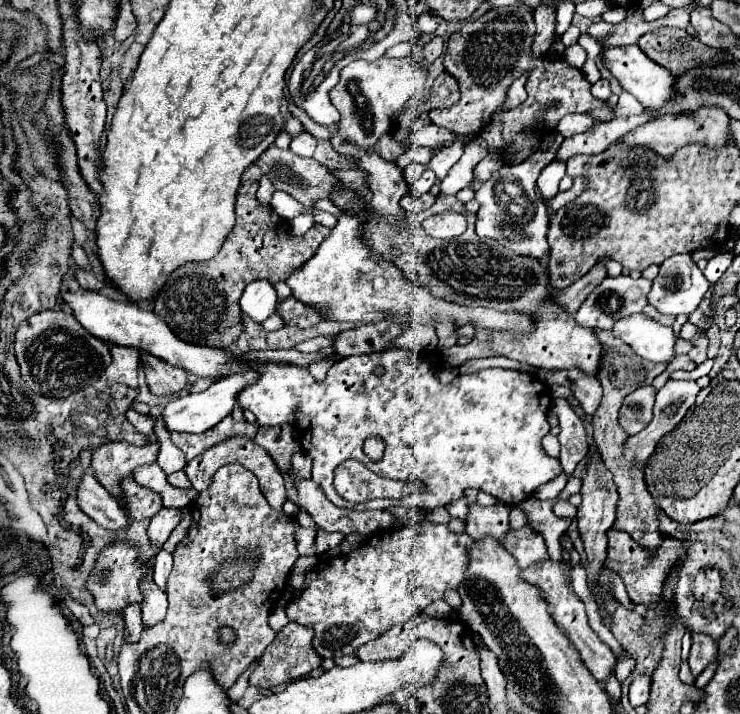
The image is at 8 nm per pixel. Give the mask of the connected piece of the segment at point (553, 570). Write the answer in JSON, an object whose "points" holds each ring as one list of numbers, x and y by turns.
{"points":[[544,561,544,563,538,563,534,565,532,569,524,569,522,571,522,579,526,579,528,583,536,585,540,591,542,591,542,597,546,599,546,603,550,605,552,609,552,617,554,621,558,623,558,627,562,627,568,635,568,639,574,643,574,647,580,651,580,659,584,661,584,665,588,667,588,671,594,675,596,681,604,683,612,673,614,673,614,667,618,663,618,657,614,655,614,651,602,643,598,639,598,635,592,631,592,627,588,625,588,617,586,617,586,611,584,611,584,603,578,599,578,595,568,587,562,571,560,571,560,565,556,561]]}

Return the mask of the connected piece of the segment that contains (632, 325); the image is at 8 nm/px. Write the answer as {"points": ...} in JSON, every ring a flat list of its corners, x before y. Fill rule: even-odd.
{"points":[[636,313,632,317,616,321,612,327,612,335,620,337,628,343,640,357,660,363,670,361,674,357,674,331,672,327,660,325,652,317,644,313]]}

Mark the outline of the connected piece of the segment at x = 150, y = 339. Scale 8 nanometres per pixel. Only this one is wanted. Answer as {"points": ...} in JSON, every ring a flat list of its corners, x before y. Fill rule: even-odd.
{"points":[[86,289,66,291,64,301,72,309,72,313,80,321,80,325,88,333,96,335,98,339,108,341,108,343,126,345,126,347,138,347,140,351,152,353,152,355,164,359,166,363,182,367,184,371,194,373,198,377,208,377,208,375,226,377,226,375,236,373,236,369,242,367,240,363,236,363,236,359,232,355,224,353,222,349,192,345,192,343,186,343,186,341,178,339,160,317,156,317,152,311,142,311,134,303,118,303,118,301,112,301,112,299,104,297,102,293,86,291]]}

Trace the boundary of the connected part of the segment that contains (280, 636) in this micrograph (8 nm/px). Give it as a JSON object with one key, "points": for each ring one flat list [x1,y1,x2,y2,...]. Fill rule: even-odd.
{"points":[[290,621,286,627,282,627,282,631,276,633,274,641,260,657,260,665,250,675,250,685,272,689,274,685,282,685,286,681,304,677,320,665,322,665,322,659,316,653,316,649,312,649,312,629,308,629,308,625,296,625,296,621]]}

